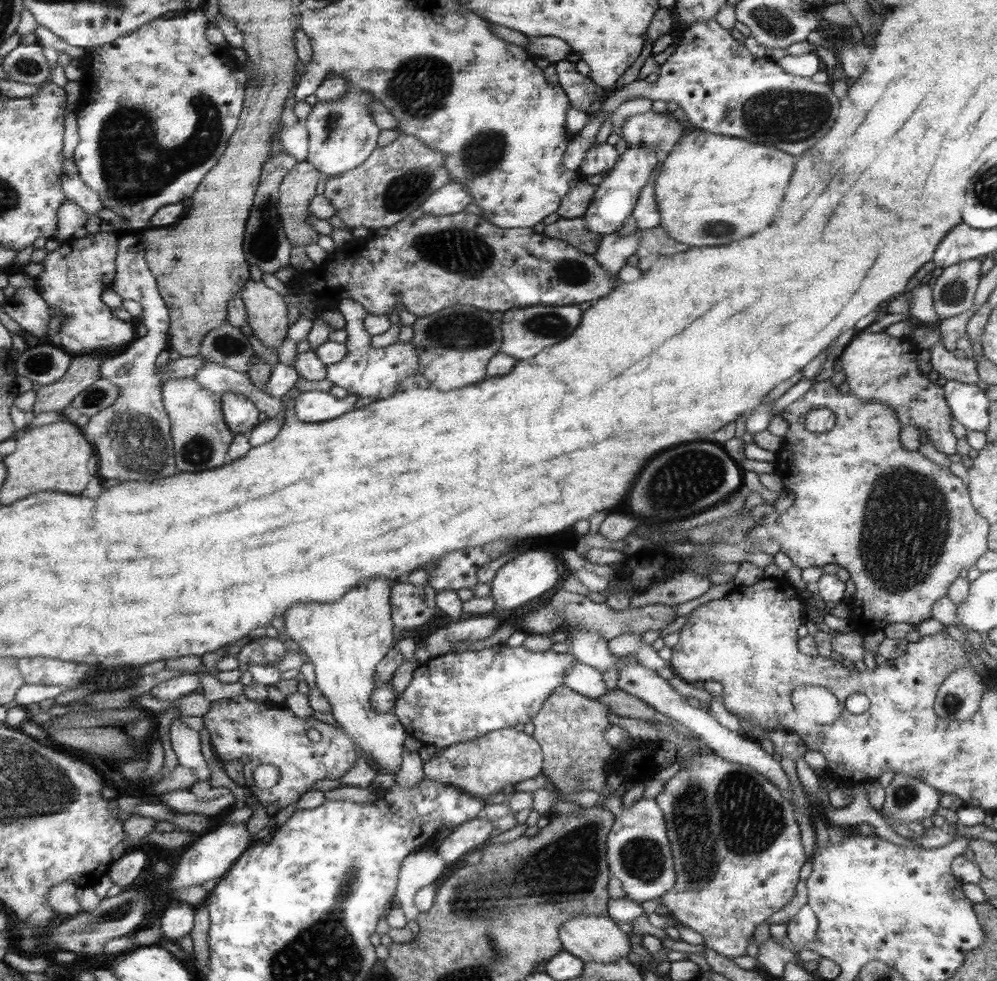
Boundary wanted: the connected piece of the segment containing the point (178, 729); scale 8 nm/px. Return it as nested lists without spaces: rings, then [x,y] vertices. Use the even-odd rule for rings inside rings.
[[[178,718],[171,720],[170,724],[170,745],[175,752],[178,766],[192,770],[197,777],[195,783],[209,782],[208,766],[199,749],[199,735],[189,729],[185,723]]]

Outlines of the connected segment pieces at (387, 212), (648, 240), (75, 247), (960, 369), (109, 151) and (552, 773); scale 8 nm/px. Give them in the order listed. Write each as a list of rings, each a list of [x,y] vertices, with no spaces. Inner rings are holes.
[[[399,134],[388,146],[374,149],[361,166],[329,178],[322,195],[344,226],[353,229],[363,225],[363,228],[375,230],[389,228],[415,215],[431,194],[448,184],[449,171],[445,170],[443,154],[411,135]]]
[[[661,226],[639,231],[640,243],[638,244],[635,256],[638,258],[640,272],[645,272],[657,257],[665,254],[685,252],[690,246],[677,242],[671,238],[668,232]]]
[[[98,231],[82,238],[69,238],[61,246],[48,252],[44,271],[36,280],[36,288],[50,307],[65,314],[57,334],[57,344],[68,353],[93,355],[94,353],[121,353],[136,337],[130,321],[120,320],[101,300],[103,290],[113,289],[117,278],[117,257],[120,252],[120,234]]]
[[[941,343],[928,348],[928,351],[931,368],[937,372],[938,376],[970,385],[976,385],[976,382],[980,381],[973,359],[965,357],[958,359],[955,353],[943,348]]]
[[[201,9],[185,11],[182,16],[174,16],[168,19],[157,17],[156,20],[141,25],[137,30],[118,38],[111,44],[93,48],[90,53],[79,60],[83,74],[79,79],[81,96],[76,105],[76,122],[79,128],[80,142],[73,156],[81,179],[96,193],[99,193],[105,208],[111,210],[117,216],[121,216],[129,224],[130,228],[124,233],[140,234],[145,228],[151,227],[152,216],[161,206],[177,204],[183,198],[191,198],[203,181],[205,174],[208,174],[208,171],[216,165],[227,149],[228,140],[239,124],[239,110],[243,109],[243,88],[245,88],[246,74],[241,72],[238,64],[229,60],[229,56],[223,48],[209,44],[209,41],[205,38],[206,28],[207,22],[205,22],[205,16],[203,16]]]
[[[561,685],[549,694],[540,711],[530,720],[534,726],[532,737],[543,751],[544,767],[541,772],[557,790],[566,793],[594,790],[619,798],[625,792],[621,788],[617,791],[605,788],[608,774],[603,772],[603,766],[605,760],[611,756],[611,746],[603,738],[603,730],[609,726],[607,714],[607,706],[595,699],[587,700],[567,686]]]

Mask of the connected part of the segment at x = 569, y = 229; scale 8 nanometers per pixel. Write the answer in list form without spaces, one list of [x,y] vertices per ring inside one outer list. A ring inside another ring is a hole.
[[[581,217],[575,219],[559,218],[553,224],[548,224],[540,229],[543,234],[572,245],[573,248],[587,255],[596,253],[602,236],[587,230],[586,223]]]

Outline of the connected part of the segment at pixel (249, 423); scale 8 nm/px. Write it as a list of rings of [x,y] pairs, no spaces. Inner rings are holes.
[[[226,392],[219,397],[224,422],[234,435],[251,433],[258,426],[259,411],[248,398],[236,392]]]

